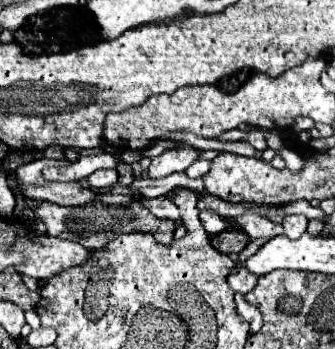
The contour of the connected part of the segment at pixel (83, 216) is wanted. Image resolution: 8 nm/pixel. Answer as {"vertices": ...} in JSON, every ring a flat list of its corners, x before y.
{"vertices":[[40,201,34,207,34,215,36,215,36,219,40,219,46,225,48,235,66,237,70,241,76,241,76,243,88,247,88,249,100,249,106,243,110,243,114,237,118,237,122,233,130,233,130,231,142,231,142,233,154,233,154,235,158,231,174,233,174,227,170,221,156,219,148,209,144,209,136,201,126,205,126,209,114,209,114,205,104,205,104,203,96,203,96,209,94,209,94,205,60,207,60,205,54,205,50,201]]}

